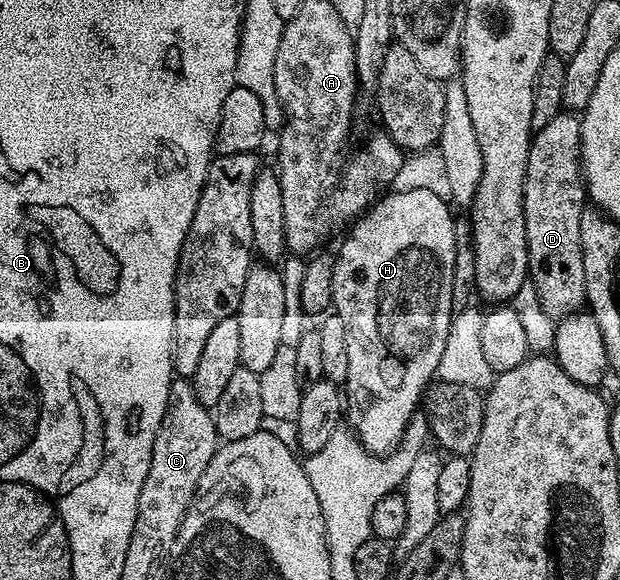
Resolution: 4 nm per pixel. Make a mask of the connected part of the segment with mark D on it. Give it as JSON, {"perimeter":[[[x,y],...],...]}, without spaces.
{"perimeter":[[[561,112],[550,120],[546,128],[537,131],[532,139],[532,146],[528,149],[528,175],[524,178],[524,223],[526,224],[528,240],[528,272],[531,286],[536,292],[536,302],[540,310],[548,318],[563,320],[581,313],[585,309],[586,284],[584,283],[585,269],[582,265],[582,212],[586,209],[586,190],[583,185],[582,167],[580,164],[580,118],[568,112]]]}

